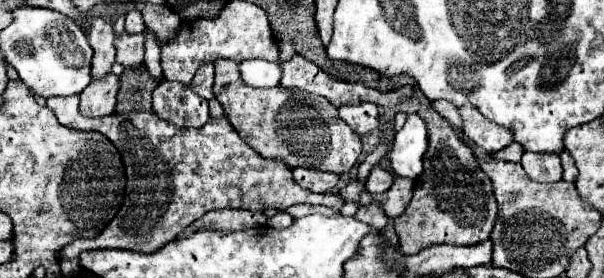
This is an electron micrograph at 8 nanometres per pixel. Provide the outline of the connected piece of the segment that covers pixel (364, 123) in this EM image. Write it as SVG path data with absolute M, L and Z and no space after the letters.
M363 102L357 106L341 106L339 116L353 128L355 134L363 136L379 126L379 106Z

